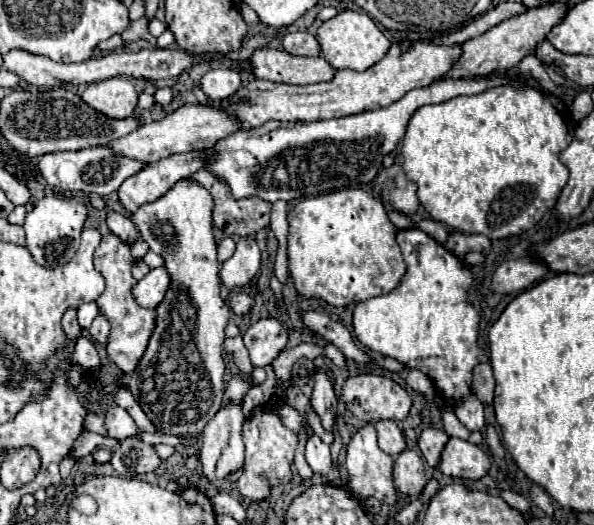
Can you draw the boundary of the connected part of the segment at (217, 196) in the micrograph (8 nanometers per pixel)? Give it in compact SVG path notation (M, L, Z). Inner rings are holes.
M201 168L191 178L195 182L201 182L213 194L213 200L215 200L213 222L215 222L215 228L223 230L227 236L239 236L241 232L241 238L245 238L269 226L271 202L261 200L257 196L235 200L231 196L229 186L207 168Z

